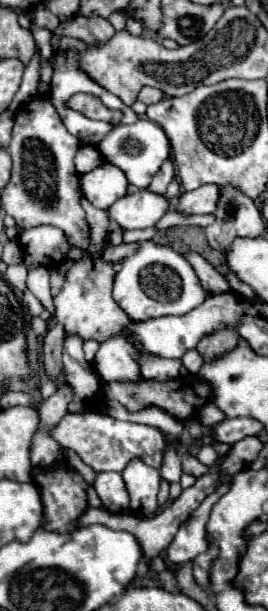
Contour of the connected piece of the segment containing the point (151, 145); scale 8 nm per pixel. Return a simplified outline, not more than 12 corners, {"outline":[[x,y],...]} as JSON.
{"outline":[[159,124],[113,128],[99,152],[147,188],[171,146]]}

